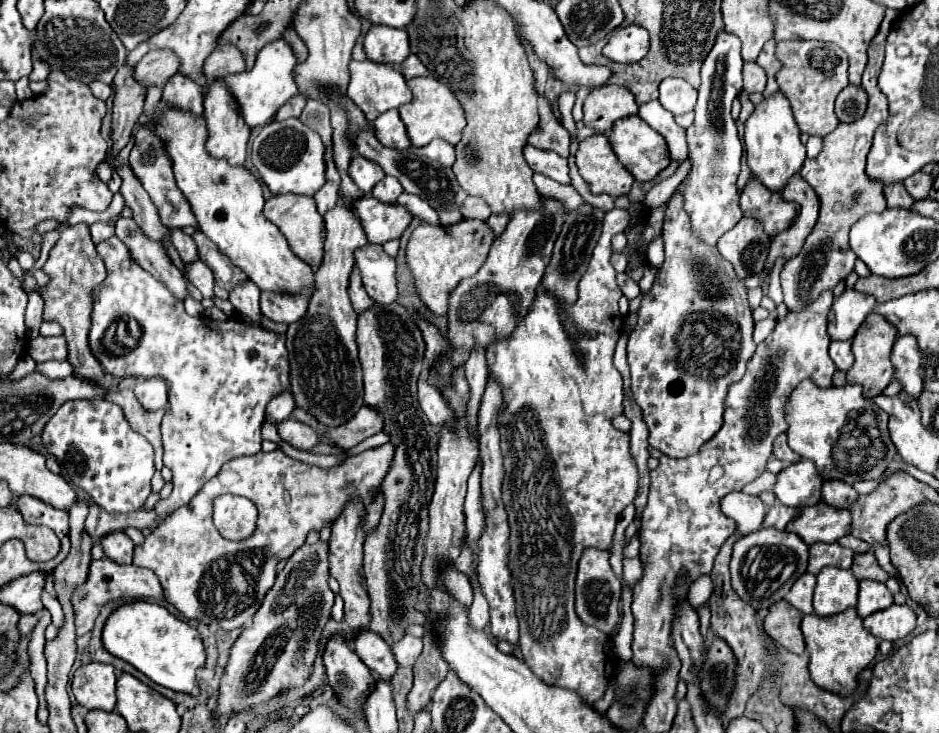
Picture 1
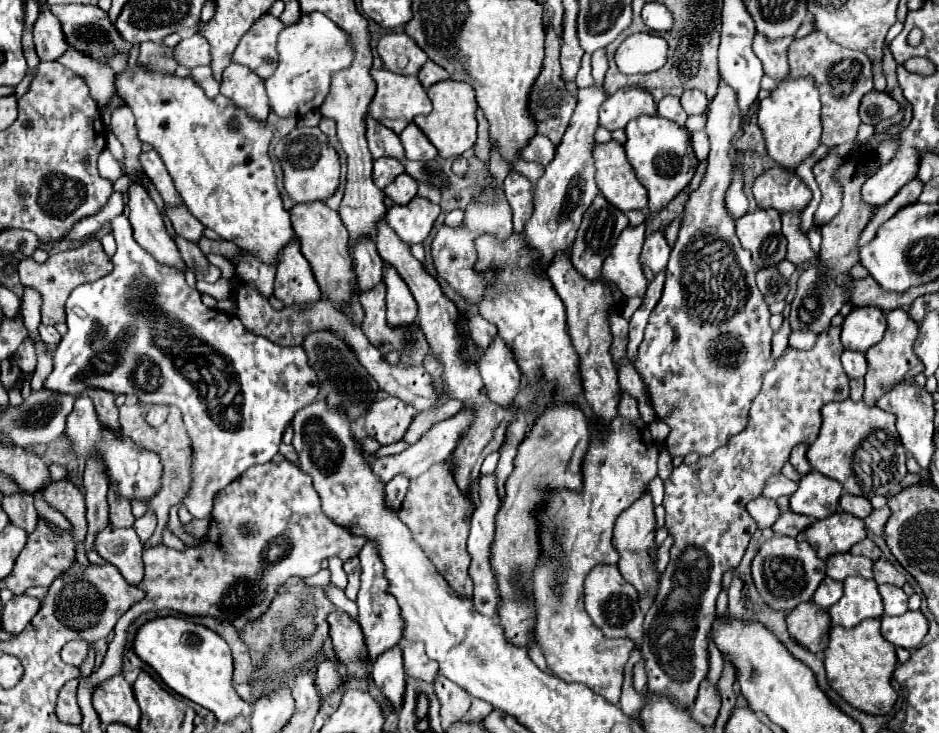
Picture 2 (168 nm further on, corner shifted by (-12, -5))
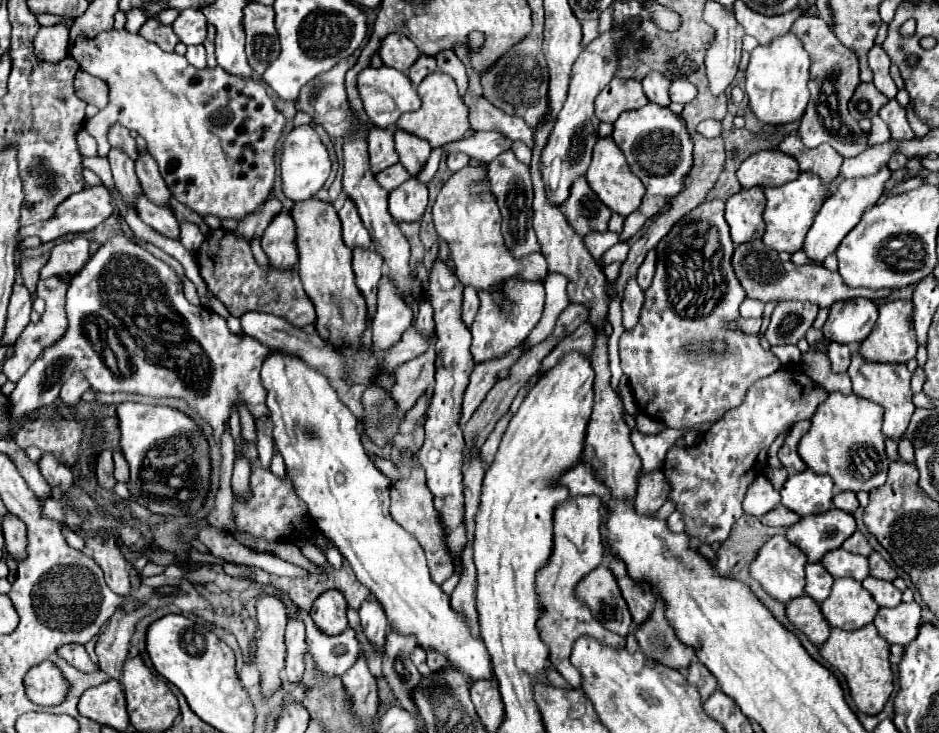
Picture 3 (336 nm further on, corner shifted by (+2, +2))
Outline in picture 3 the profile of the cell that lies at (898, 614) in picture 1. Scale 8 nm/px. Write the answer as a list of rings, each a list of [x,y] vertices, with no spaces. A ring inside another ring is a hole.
[[[901,603],[893,609],[879,609],[875,617],[875,627],[881,633],[883,639],[889,643],[899,643],[899,645],[909,645],[921,625],[921,607],[913,603]]]

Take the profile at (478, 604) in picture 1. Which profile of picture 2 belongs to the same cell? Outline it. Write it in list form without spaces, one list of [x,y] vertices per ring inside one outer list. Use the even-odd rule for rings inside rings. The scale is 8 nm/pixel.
[[[481,476],[479,478],[479,506],[471,516],[471,532],[467,540],[467,552],[471,556],[471,566],[469,566],[469,576],[475,584],[475,594],[473,594],[473,606],[477,612],[483,616],[493,616],[497,618],[499,612],[499,590],[495,588],[495,568],[491,568],[491,540],[495,538],[495,514],[499,510],[499,500],[497,500],[497,490],[495,490],[495,476]]]

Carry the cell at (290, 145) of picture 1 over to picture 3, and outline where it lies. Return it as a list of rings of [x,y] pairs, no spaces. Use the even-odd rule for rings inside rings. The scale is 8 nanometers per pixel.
[[[311,125],[295,127],[285,139],[283,139],[283,157],[281,157],[281,177],[283,177],[283,193],[299,203],[305,199],[315,197],[315,193],[325,185],[327,177],[331,173],[331,161],[327,147],[321,143],[319,135]]]

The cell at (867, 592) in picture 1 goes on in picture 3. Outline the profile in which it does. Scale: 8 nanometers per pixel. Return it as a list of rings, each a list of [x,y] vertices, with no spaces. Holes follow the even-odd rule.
[[[867,577],[863,581],[863,587],[873,595],[873,599],[879,603],[879,607],[897,607],[901,603],[901,591],[889,581]]]

